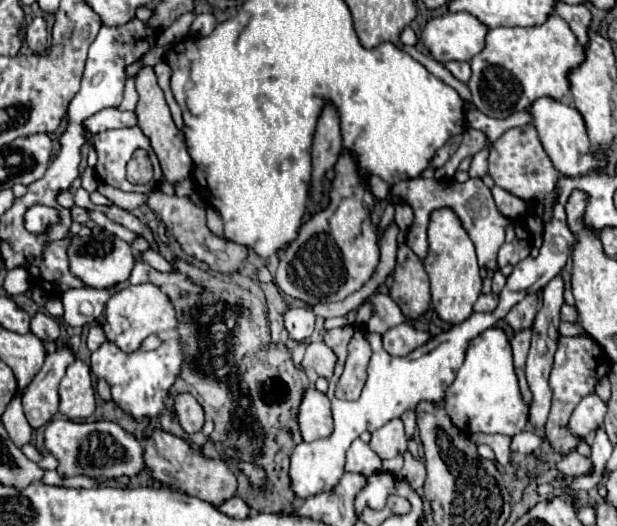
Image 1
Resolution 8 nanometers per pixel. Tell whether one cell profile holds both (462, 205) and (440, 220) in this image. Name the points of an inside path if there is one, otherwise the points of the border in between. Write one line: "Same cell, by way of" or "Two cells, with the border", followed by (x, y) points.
Two cells, with the border (422, 260), (427, 258), (429, 250), (428, 226), (431, 215), (439, 209), (449, 208), (457, 214), (463, 229), (471, 238), (478, 261)

